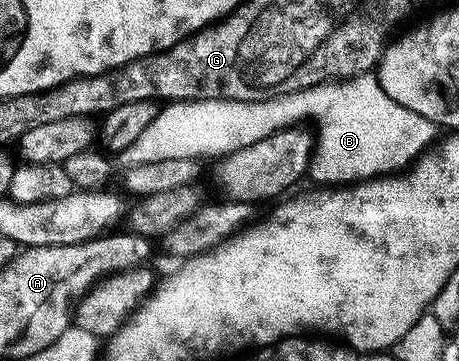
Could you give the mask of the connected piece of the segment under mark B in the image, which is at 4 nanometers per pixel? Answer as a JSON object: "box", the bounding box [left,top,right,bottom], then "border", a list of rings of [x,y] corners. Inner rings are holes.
{"box":[121,74,437,186],"border":[[[364,74],[265,100],[180,100],[168,103],[160,107],[157,118],[149,122],[146,130],[137,134],[137,142],[121,153],[121,160],[130,166],[141,162],[165,162],[165,158],[193,161],[198,161],[199,156],[222,158],[253,142],[261,142],[275,132],[302,125],[302,120],[315,123],[309,176],[319,186],[346,186],[398,173],[432,147],[437,133],[433,122],[401,106],[401,102],[393,102],[379,85],[378,75]]]}

